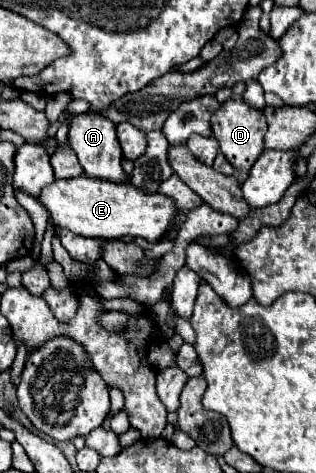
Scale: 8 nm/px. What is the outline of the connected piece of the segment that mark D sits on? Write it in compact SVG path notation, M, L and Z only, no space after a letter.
M229 99L213 115L211 125L213 125L213 135L219 141L221 153L239 173L249 173L249 167L253 167L253 159L257 159L257 155L261 155L265 149L265 127L267 127L265 115L259 109L251 109L245 101Z

